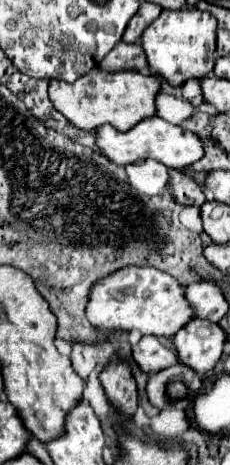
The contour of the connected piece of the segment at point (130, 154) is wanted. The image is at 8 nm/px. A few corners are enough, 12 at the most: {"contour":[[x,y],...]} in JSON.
{"contour":[[158,115],[124,133],[94,131],[114,165],[156,159],[184,169],[204,155],[192,131]]}

